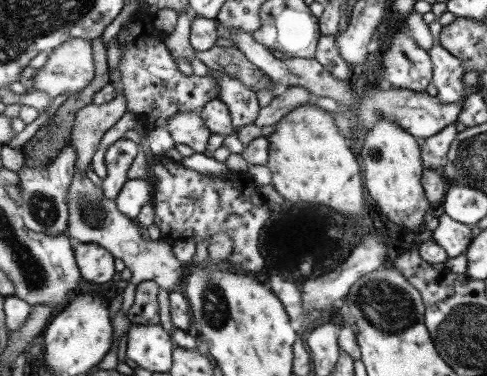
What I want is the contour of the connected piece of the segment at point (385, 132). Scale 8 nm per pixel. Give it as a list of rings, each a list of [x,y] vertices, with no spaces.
[[[379,119],[367,130],[356,155],[363,167],[365,190],[377,202],[383,216],[405,230],[413,231],[419,227],[429,206],[420,179],[423,170],[420,140],[401,129],[397,123]]]

